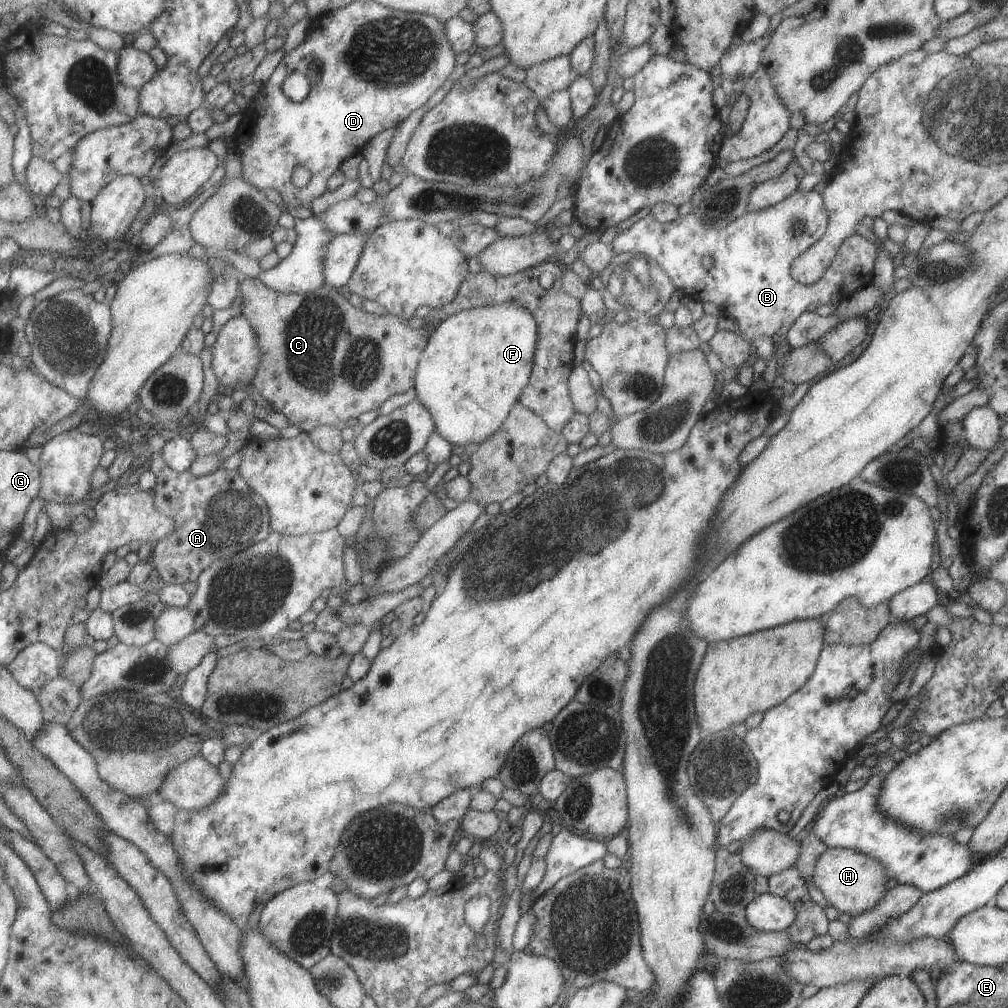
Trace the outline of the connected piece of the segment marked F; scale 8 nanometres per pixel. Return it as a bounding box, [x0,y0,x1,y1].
[415,301,540,451]

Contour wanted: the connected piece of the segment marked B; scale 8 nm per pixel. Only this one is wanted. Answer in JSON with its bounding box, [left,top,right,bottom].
[610,189,875,342]

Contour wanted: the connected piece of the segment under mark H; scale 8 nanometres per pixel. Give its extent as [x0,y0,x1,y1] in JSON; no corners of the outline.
[812,847,887,917]

